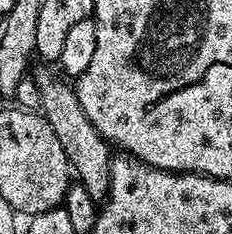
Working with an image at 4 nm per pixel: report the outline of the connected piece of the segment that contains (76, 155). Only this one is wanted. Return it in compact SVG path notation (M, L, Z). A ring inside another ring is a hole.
M34 69L31 74L35 84L39 84L40 113L44 114L47 124L51 124L59 144L63 144L63 152L67 156L69 169L75 175L76 181L83 188L87 188L87 192L91 192L93 198L104 200L109 194L109 177L113 167L111 147L105 141L105 137L97 131L95 124L87 120L87 112L83 112L83 106L79 104L76 89L64 77L56 73L53 75L49 71L52 69L41 69L45 70Z

